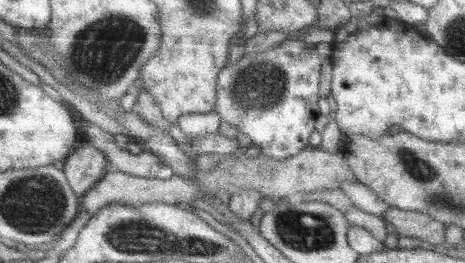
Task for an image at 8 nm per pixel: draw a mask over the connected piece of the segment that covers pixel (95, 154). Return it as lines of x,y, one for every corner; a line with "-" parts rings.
86,139
82,140
81,144
74,149
74,153
64,161
64,171
69,183
81,198
111,169
106,154

